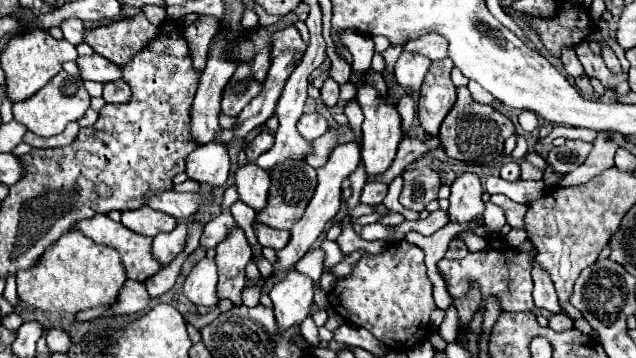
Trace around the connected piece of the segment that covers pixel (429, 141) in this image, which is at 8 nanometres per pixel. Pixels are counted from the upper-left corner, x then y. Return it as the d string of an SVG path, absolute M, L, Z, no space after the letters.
M428 136L426 140L420 140L420 138L402 138L400 146L398 146L398 154L396 154L396 160L392 162L392 168L386 172L386 174L380 174L380 178L370 178L370 180L384 180L384 182L392 182L398 174L402 174L402 170L414 162L416 158L420 158L422 154L434 150L440 146L440 140L436 136Z

